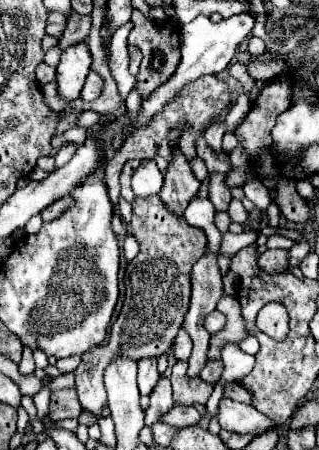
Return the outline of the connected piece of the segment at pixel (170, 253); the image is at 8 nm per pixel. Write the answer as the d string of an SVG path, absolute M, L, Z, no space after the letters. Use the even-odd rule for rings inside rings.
M159 195L133 201L131 219L133 237L139 241L139 255L127 263L125 269L125 303L117 321L111 327L107 345L91 349L83 355L81 365L75 369L77 393L83 411L93 413L97 419L107 403L103 374L105 367L117 357L129 357L141 361L147 357L161 357L177 337L191 299L191 267L207 251L207 237L201 229L191 227L185 219L179 219L163 207Z

